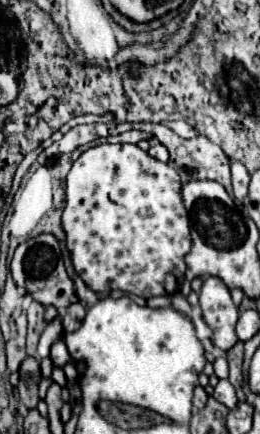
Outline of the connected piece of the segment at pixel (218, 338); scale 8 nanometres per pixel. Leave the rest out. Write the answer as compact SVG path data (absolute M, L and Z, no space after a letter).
M209 276L203 282L199 292L199 304L207 326L213 330L213 344L227 352L237 344L235 324L237 324L237 306L231 300L229 288L215 276Z

